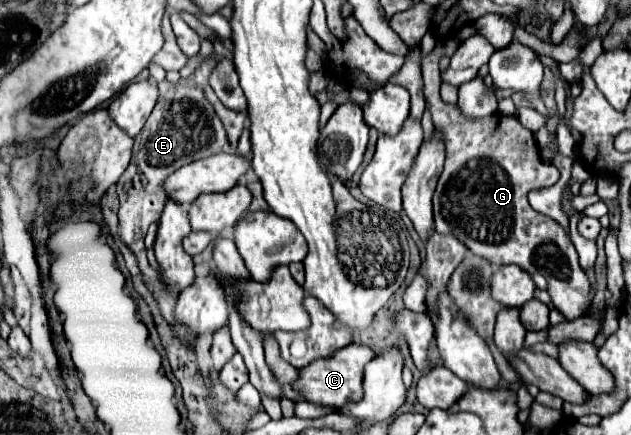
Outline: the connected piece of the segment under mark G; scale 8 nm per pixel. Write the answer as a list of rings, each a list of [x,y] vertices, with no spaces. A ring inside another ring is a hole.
[[[447,36],[447,40],[437,40],[435,50],[423,60],[425,100],[429,104],[429,114],[433,118],[437,134],[441,136],[441,140],[445,138],[445,168],[443,168],[443,174],[439,178],[437,190],[433,194],[435,232],[439,232],[443,236],[457,236],[457,240],[463,242],[463,246],[469,248],[469,252],[483,256],[497,266],[517,264],[519,268],[523,268],[531,274],[537,270],[539,274],[543,274],[547,278],[547,284],[549,284],[547,292],[553,300],[553,306],[567,320],[587,316],[589,308],[591,308],[591,294],[589,294],[591,282],[585,276],[585,272],[579,268],[577,252],[575,252],[573,242],[569,240],[567,230],[559,222],[555,222],[553,218],[535,212],[527,202],[529,190],[552,186],[560,178],[559,170],[553,164],[541,162],[533,132],[527,130],[525,126],[521,126],[521,122],[515,116],[503,116],[497,112],[495,116],[489,116],[489,118],[471,120],[471,118],[461,116],[457,106],[445,104],[439,98],[439,86],[441,86],[441,78],[439,78],[441,72],[437,66],[439,56],[443,56],[443,54],[453,56],[457,46],[459,46],[459,40],[455,36]]]

